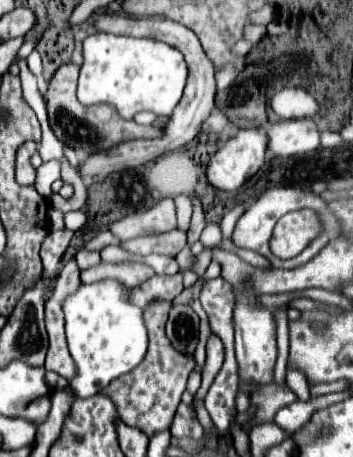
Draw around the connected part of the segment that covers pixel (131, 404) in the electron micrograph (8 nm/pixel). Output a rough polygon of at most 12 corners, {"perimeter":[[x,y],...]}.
{"perimeter":[[172,303],[144,309],[148,353],[102,389],[124,423],[170,429],[194,369],[164,335]]}

